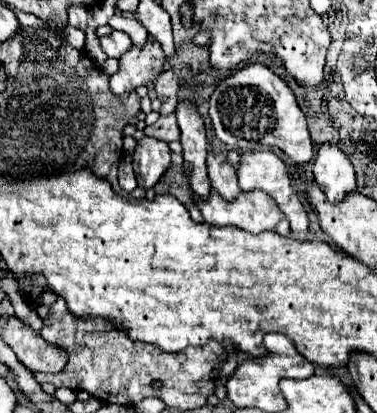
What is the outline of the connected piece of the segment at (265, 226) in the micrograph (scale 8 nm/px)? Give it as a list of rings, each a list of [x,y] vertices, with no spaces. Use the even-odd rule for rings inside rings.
[[[211,190],[211,196],[207,202],[199,202],[195,196],[193,196],[195,204],[199,206],[203,218],[207,224],[213,224],[217,228],[221,226],[239,226],[251,234],[259,234],[263,230],[271,230],[271,232],[277,232],[281,236],[291,236],[291,228],[287,224],[287,216],[283,216],[283,212],[279,212],[279,206],[275,204],[275,200],[271,200],[271,196],[267,196],[265,192],[241,192],[237,196],[237,200],[233,202],[227,202],[219,196],[219,192]]]

